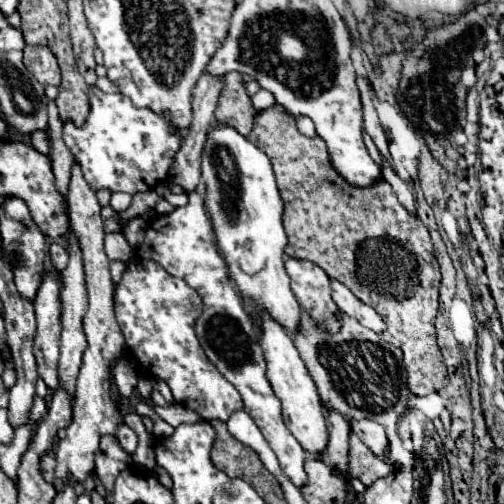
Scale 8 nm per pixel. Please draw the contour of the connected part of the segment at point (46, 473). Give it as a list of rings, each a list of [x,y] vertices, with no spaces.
[[[51,454],[41,458],[41,472],[43,472],[43,478],[49,484],[53,484],[53,480],[55,480],[55,468],[57,468],[57,462],[55,462],[55,458]]]

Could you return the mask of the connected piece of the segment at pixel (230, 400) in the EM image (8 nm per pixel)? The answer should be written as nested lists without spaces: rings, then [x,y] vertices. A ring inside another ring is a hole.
[[[133,258],[127,262],[123,278],[115,286],[115,316],[139,370],[165,380],[175,402],[197,412],[203,420],[225,422],[233,412],[243,408],[243,400],[211,364],[195,336],[195,322],[201,314],[201,296],[181,278],[167,274],[153,260]]]

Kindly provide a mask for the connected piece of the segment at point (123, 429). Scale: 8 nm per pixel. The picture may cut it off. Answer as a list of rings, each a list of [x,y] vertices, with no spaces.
[[[121,424],[119,430],[117,430],[117,440],[121,444],[121,448],[127,452],[127,454],[133,454],[135,448],[137,448],[137,434],[127,426],[127,424]]]

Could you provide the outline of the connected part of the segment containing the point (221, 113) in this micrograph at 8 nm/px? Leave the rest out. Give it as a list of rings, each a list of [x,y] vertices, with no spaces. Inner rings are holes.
[[[231,72],[231,88],[221,94],[219,106],[215,110],[215,116],[219,122],[227,122],[235,126],[243,136],[247,136],[253,128],[253,118],[255,118],[255,108],[251,108],[251,98],[245,94],[245,88],[241,84],[241,74]]]

